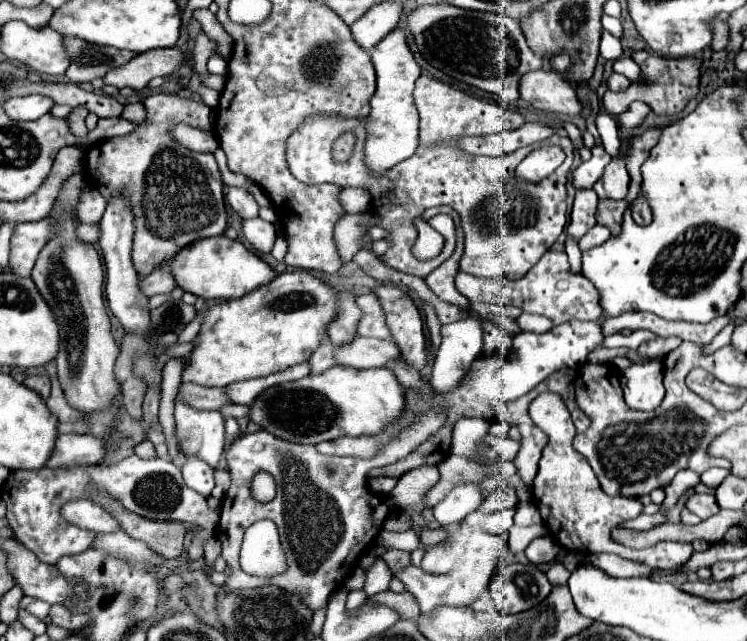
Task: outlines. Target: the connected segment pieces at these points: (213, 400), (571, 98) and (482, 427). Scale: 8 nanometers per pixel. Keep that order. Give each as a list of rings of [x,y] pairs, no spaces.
[[[180,384],[176,400],[184,400],[184,404],[198,410],[218,410],[226,404],[224,388],[204,388],[198,384]]]
[[[532,70],[520,78],[518,84],[520,98],[530,102],[538,110],[560,112],[560,114],[578,114],[582,110],[574,86],[564,84],[564,78],[552,70]]]
[[[460,418],[454,424],[454,434],[452,434],[452,448],[450,452],[456,456],[464,456],[468,460],[484,460],[476,448],[480,440],[488,434],[490,422],[482,418]]]

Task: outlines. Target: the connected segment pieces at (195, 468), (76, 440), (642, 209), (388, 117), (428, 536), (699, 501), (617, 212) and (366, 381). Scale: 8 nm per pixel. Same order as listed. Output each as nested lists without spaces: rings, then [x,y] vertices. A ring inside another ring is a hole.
[[[188,458],[186,464],[182,466],[182,476],[184,476],[184,482],[188,484],[188,488],[196,490],[204,498],[208,498],[212,488],[214,488],[212,474],[214,474],[214,470],[208,468],[208,464],[198,460],[198,458]]]
[[[60,434],[56,448],[48,460],[48,468],[70,464],[98,464],[106,458],[106,440],[90,434]]]
[[[638,196],[638,198],[634,200],[634,204],[632,204],[632,218],[634,218],[640,226],[646,226],[646,224],[650,222],[650,218],[652,218],[652,212],[650,212],[648,204],[642,200],[642,196]]]
[[[392,30],[382,42],[378,42],[372,50],[372,62],[376,68],[376,92],[370,100],[370,118],[372,124],[368,124],[368,138],[366,138],[366,164],[376,172],[386,172],[390,170],[394,164],[410,158],[416,152],[418,146],[418,112],[412,100],[412,90],[414,90],[414,82],[420,76],[420,66],[416,64],[408,44],[406,44],[406,34],[404,30]]]
[[[426,528],[426,530],[422,530],[422,534],[420,534],[420,540],[422,540],[422,546],[424,546],[424,548],[428,548],[428,546],[434,546],[434,544],[438,544],[440,540],[446,540],[446,532],[444,532],[442,528],[436,528],[436,530],[432,530],[432,528]]]
[[[692,494],[692,496],[688,498],[688,502],[686,502],[686,508],[688,508],[692,514],[700,516],[702,520],[714,516],[714,514],[720,510],[712,494]]]
[[[602,200],[602,202],[598,202],[596,222],[600,226],[606,226],[612,232],[612,236],[618,236],[622,232],[622,214],[626,208],[628,208],[626,200],[618,200],[618,202]]]
[[[334,366],[294,382],[272,386],[250,404],[250,422],[276,438],[296,444],[320,444],[342,436],[378,434],[404,408],[404,390],[386,368],[342,368]]]

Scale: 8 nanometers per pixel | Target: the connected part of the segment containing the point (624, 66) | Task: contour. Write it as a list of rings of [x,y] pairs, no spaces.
[[[618,58],[616,62],[614,62],[614,72],[618,72],[618,74],[624,74],[630,82],[636,82],[636,84],[646,84],[646,80],[642,78],[642,72],[640,72],[640,68],[636,66],[636,62],[632,60],[632,58]]]

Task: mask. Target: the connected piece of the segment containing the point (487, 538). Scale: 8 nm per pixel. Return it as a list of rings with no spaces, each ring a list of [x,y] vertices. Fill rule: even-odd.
[[[472,532],[468,542],[472,544],[472,548],[468,548],[468,552],[472,554],[472,558],[468,562],[460,562],[456,566],[454,572],[450,574],[444,574],[444,576],[432,576],[416,566],[408,566],[406,570],[398,572],[396,578],[404,582],[406,590],[412,592],[420,604],[420,610],[422,612],[432,612],[434,608],[438,606],[470,606],[476,598],[480,598],[480,594],[488,588],[490,584],[490,578],[494,574],[494,568],[498,566],[500,558],[508,552],[508,546],[506,546],[506,540],[508,540],[508,534],[486,534],[486,532]]]

